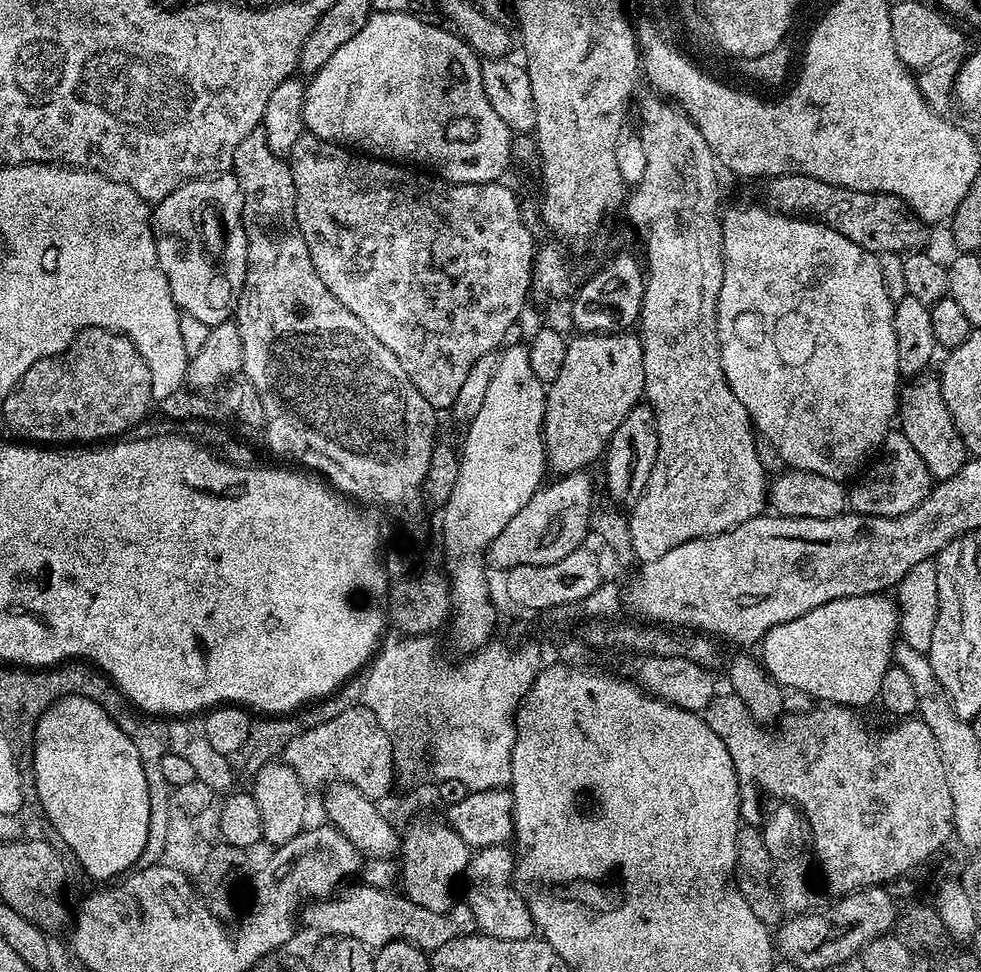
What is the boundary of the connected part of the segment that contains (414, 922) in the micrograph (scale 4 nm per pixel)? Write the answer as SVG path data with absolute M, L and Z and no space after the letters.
M363 882L350 884L341 887L335 894L313 899L304 905L304 924L310 931L317 932L317 937L354 938L370 950L385 948L395 940L405 940L425 954L436 952L438 946L444 946L454 939L452 923L445 913L426 910L426 906L418 906L418 902L399 891L396 893L388 888L376 888Z

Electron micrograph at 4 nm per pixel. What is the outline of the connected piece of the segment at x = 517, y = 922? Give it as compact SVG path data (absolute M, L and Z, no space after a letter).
M495 844L489 848L481 848L473 851L468 857L468 869L464 871L462 884L468 889L465 890L463 899L470 906L474 913L474 922L477 929L483 935L502 938L503 940L530 940L537 931L536 924L532 921L532 912L528 909L528 901L522 895L521 889L512 885L512 876L517 875L516 858L511 847L503 844Z

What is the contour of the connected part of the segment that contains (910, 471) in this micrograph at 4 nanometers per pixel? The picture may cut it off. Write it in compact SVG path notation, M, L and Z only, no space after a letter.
M899 430L889 431L888 435L884 437L882 451L875 464L876 469L865 480L857 479L855 481L857 484L848 488L848 503L853 513L862 516L901 516L914 510L922 501L926 500L928 493L934 487L934 481L931 474L928 473L926 462L918 456L918 450L914 450L914 446L910 446L904 433Z

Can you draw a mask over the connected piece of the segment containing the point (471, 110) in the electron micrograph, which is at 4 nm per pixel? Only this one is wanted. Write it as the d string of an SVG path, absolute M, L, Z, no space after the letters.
M372 12L366 26L362 26L362 30L358 30L358 34L354 34L354 38L350 38L350 42L346 42L346 46L341 46L332 55L330 62L326 62L326 66L319 68L307 81L304 90L305 129L318 138L331 140L341 146L351 146L353 149L373 158L399 162L404 166L425 164L428 168L437 168L440 171L437 173L443 179L454 184L491 184L499 181L503 177L500 175L508 168L508 160L510 164L513 159L512 142L514 134L508 129L506 122L502 122L502 118L498 118L498 114L494 114L494 106L490 106L490 98L486 98L486 90L480 73L481 57L477 56L472 47L465 40L461 40L455 31L445 28L439 28L436 22L420 20L417 16L410 14Z

